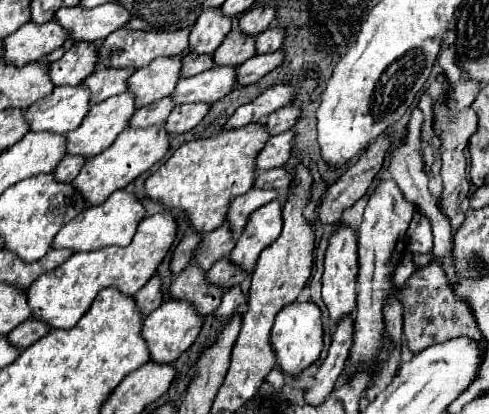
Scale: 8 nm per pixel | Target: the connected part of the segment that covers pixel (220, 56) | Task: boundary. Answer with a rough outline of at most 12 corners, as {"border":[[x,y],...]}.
{"border":[[234,25],[214,63],[236,67],[256,55],[254,37]]}

